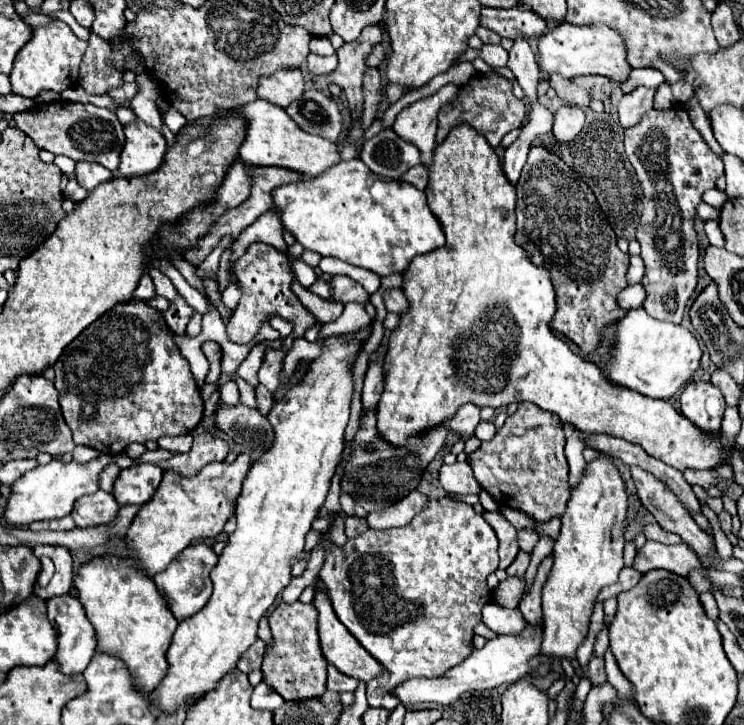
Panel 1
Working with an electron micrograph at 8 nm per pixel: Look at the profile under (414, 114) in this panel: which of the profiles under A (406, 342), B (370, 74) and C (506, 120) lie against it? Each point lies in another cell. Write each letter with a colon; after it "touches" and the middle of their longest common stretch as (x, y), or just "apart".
A: touches (432, 154)
B: apart
C: touches (440, 111)

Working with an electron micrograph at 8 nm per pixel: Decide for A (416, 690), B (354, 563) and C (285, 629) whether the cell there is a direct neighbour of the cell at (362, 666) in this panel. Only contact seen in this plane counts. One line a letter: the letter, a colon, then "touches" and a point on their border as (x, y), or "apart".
A: apart
B: touches (357, 641)
C: touches (318, 633)

